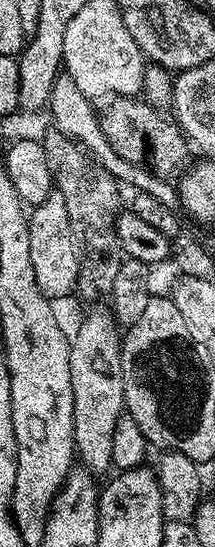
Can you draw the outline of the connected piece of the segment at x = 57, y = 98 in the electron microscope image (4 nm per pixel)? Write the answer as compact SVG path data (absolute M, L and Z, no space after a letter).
M66 72L60 73L55 83L52 84L47 105L47 110L51 112L53 118L54 124L52 125L54 129L59 133L63 133L65 137L76 141L81 147L92 150L96 162L106 168L111 175L117 177L122 185L130 184L133 190L140 190L151 194L153 198L163 202L163 206L167 206L167 210L177 212L182 205L178 187L174 184L174 181L164 176L157 176L149 171L147 167L140 164L132 164L129 161L125 161L124 158L117 156L102 130L100 117L96 110L94 112L91 104L90 97L85 96L79 90L79 86L76 86L69 74Z

